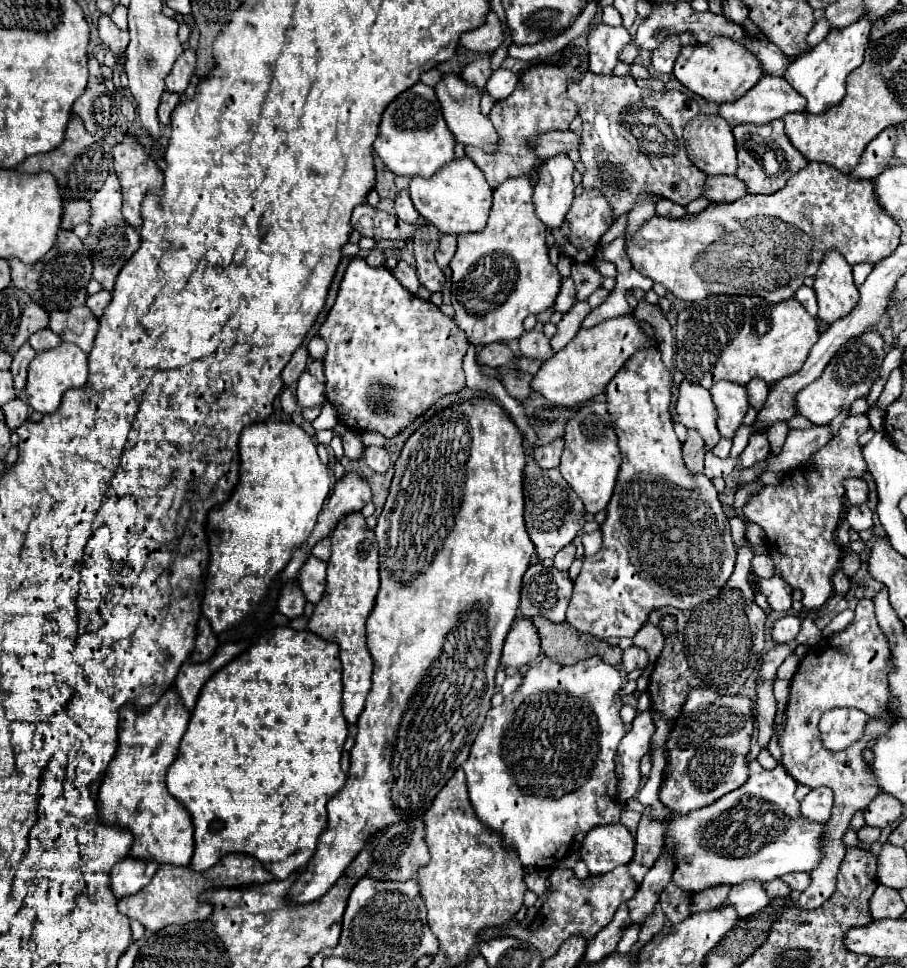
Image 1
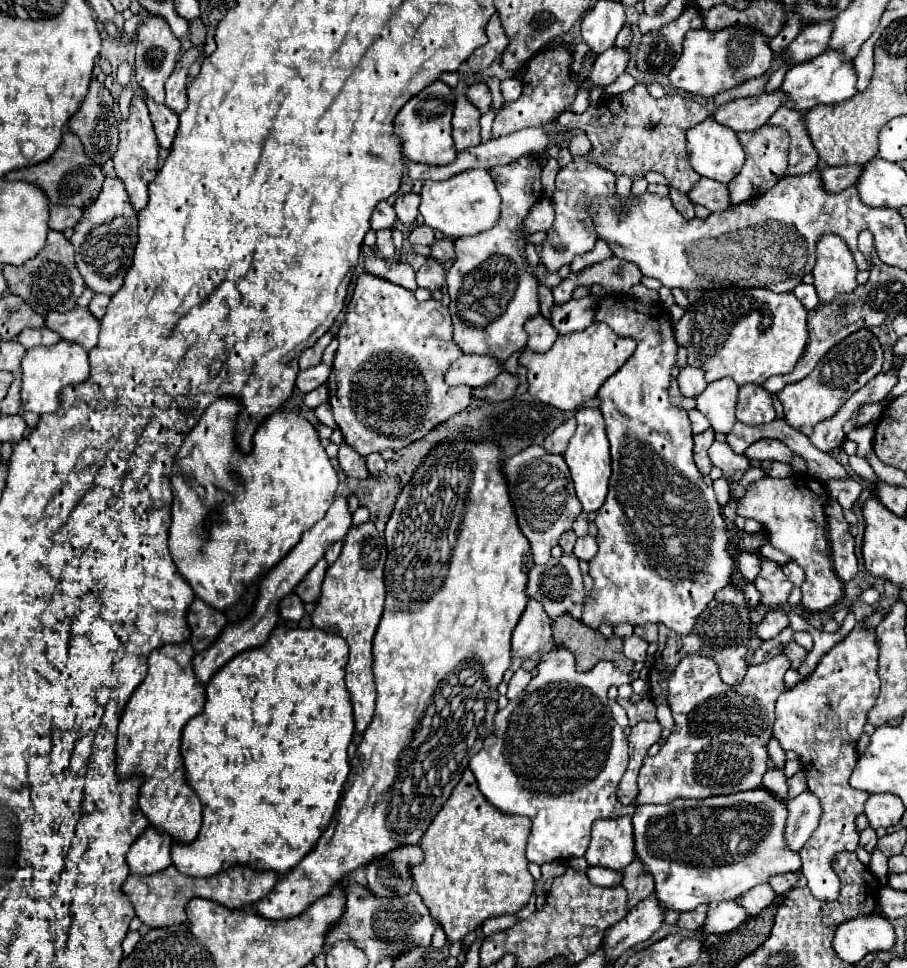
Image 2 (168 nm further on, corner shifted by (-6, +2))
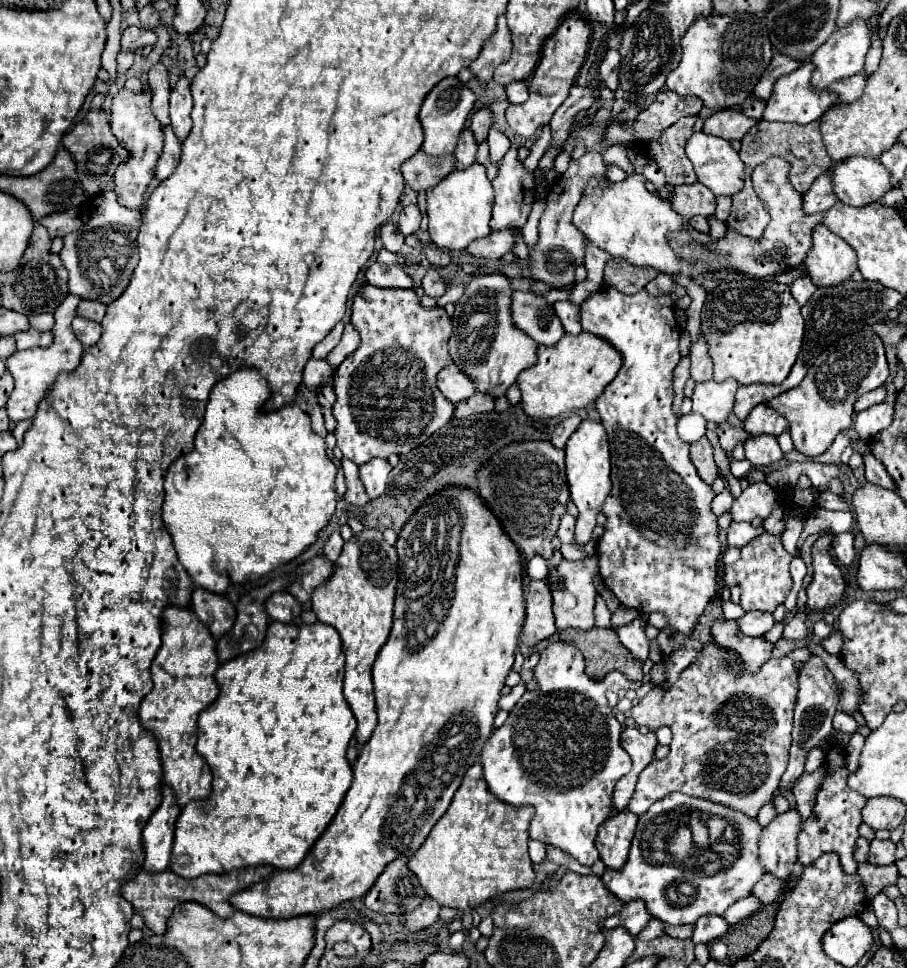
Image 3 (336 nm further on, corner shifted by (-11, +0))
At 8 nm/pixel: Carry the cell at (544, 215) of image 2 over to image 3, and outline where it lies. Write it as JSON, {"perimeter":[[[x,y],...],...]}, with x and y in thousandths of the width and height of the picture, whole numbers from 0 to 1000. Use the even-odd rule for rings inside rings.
{"perimeter":[[[560,237],[556,239],[542,239],[538,245],[531,245],[529,249],[520,249],[512,257],[512,261],[520,265],[534,265],[534,268],[551,268],[560,259],[564,259],[564,241]]]}

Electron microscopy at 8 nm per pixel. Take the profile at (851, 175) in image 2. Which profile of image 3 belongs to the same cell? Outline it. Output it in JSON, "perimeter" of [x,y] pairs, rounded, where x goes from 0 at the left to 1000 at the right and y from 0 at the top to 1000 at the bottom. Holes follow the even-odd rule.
{"perimeter":[[[908,179],[895,189],[891,199],[886,201],[884,216],[886,216],[886,220],[904,220],[904,218],[913,218],[922,208],[924,206],[917,197],[915,179]]]}

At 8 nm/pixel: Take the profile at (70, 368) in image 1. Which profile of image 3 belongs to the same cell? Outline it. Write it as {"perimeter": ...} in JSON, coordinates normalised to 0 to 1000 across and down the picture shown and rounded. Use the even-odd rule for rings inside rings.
{"perimeter":[[[75,305],[75,309],[68,311],[68,315],[62,319],[60,327],[60,354],[51,361],[40,358],[40,361],[31,361],[31,363],[18,363],[13,369],[9,369],[7,373],[7,381],[9,385],[15,389],[15,404],[11,406],[11,412],[7,416],[7,427],[11,431],[13,437],[22,437],[26,433],[35,433],[40,429],[40,420],[42,414],[49,410],[49,406],[57,400],[57,396],[62,394],[64,385],[77,385],[88,377],[88,369],[93,363],[93,356],[84,350],[82,342],[79,342],[79,330],[84,325],[84,315],[88,313],[88,309],[84,305]]]}

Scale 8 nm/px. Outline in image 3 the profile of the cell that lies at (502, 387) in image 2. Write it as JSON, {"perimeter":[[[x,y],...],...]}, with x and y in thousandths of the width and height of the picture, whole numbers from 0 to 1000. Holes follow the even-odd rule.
{"perimeter":[[[523,406],[520,410],[503,416],[503,431],[501,433],[512,433],[523,427],[540,427],[545,418],[545,410],[536,406]]]}

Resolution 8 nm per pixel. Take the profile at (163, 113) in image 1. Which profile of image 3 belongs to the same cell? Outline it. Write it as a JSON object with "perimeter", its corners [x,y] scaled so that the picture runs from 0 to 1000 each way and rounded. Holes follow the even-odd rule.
{"perimeter":[[[183,131],[181,139],[183,139],[181,154],[179,154],[179,160],[176,160],[174,168],[172,168],[172,185],[174,187],[185,185],[192,179],[192,175],[194,175],[194,170],[198,166],[198,146],[194,144],[192,135],[187,131]]]}

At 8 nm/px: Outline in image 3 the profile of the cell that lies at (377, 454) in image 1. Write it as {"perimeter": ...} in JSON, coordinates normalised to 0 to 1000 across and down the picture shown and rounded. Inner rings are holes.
{"perimeter":[[[410,474],[401,482],[397,482],[397,497],[408,515],[415,515],[426,507],[426,497],[430,487],[432,480],[426,474]]]}

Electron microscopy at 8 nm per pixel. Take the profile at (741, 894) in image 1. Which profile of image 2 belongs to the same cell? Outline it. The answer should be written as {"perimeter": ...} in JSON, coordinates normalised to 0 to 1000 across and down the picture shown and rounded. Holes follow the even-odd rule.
{"perimeter":[[[804,929],[797,933],[784,933],[775,962],[777,964],[804,964],[810,958],[815,958],[824,947],[826,947],[824,941],[815,937],[813,929]]]}

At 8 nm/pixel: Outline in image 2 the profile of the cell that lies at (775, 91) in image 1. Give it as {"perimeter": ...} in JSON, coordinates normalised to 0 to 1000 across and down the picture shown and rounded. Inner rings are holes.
{"perimeter":[[[863,92],[850,94],[850,96],[839,96],[835,100],[808,102],[804,106],[795,108],[786,121],[795,129],[802,129],[813,137],[815,135],[835,135],[846,127],[846,123],[859,111],[863,111],[863,102],[868,102],[868,98],[863,98]]]}

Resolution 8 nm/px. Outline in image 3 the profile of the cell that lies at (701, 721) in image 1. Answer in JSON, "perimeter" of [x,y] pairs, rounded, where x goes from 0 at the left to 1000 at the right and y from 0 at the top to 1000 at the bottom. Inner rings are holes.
{"perimeter":[[[783,664],[750,695],[743,708],[739,708],[736,712],[721,708],[721,712],[710,722],[706,722],[701,730],[697,730],[697,741],[702,750],[722,754],[734,749],[741,755],[739,780],[734,784],[719,786],[703,803],[701,817],[692,830],[692,836],[697,840],[701,842],[712,840],[721,827],[734,823],[741,817],[750,817],[772,825],[783,825],[785,830],[818,838],[825,844],[834,844],[838,834],[851,827],[851,821],[858,815],[860,803],[869,788],[880,693],[869,677],[847,681],[834,695],[827,695],[820,687],[816,695],[809,695],[803,691],[805,683],[818,687],[818,681],[807,670]]]}

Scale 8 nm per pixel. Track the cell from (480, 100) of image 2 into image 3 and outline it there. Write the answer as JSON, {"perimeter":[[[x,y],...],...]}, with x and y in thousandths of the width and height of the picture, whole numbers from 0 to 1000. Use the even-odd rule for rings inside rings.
{"perimeter":[[[534,111],[529,115],[525,115],[518,123],[518,133],[520,133],[520,139],[525,142],[525,148],[529,150],[531,146],[536,146],[538,142],[538,133],[542,131],[542,119],[540,119],[540,113]]]}

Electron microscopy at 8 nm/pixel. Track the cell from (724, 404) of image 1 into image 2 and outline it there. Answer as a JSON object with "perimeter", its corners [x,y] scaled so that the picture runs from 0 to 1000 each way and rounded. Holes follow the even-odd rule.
{"perimeter":[[[793,392],[779,398],[779,402],[766,412],[768,423],[782,433],[791,447],[806,447],[810,433],[810,420],[815,414],[815,398],[808,392]]]}

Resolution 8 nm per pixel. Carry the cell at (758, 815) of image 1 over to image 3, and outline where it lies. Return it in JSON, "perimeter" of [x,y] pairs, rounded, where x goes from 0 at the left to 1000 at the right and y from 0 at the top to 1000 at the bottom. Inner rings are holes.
{"perimeter":[[[739,819],[736,823],[723,827],[703,846],[701,863],[697,867],[695,883],[684,900],[668,898],[664,902],[666,914],[673,923],[684,927],[684,931],[695,933],[708,929],[719,947],[736,956],[765,956],[774,945],[796,945],[807,933],[825,927],[834,910],[842,904],[836,892],[836,865],[840,854],[834,846],[822,844],[798,832],[787,832],[785,827],[759,823],[754,819]],[[772,838],[776,842],[789,842],[800,846],[809,856],[814,871],[805,873],[792,869],[778,879],[770,879],[763,871],[763,861],[759,856],[761,840]]]}

